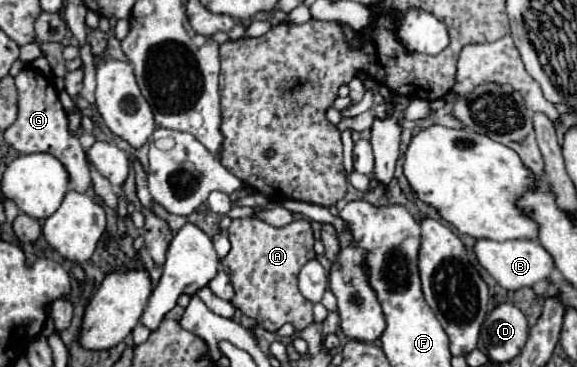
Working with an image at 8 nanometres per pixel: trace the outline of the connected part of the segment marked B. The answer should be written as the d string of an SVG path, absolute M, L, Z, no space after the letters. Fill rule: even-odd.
M478 239L476 241L476 257L480 265L504 287L504 289L520 289L532 287L538 281L548 281L554 271L552 255L540 245L540 241L532 239L516 239L516 241L490 241Z

